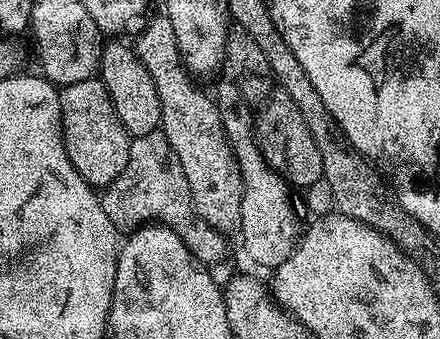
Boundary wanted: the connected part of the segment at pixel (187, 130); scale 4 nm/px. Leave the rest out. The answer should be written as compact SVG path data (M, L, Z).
M162 21L158 31L143 29L138 32L132 46L144 69L148 69L148 77L152 77L152 85L156 85L156 93L160 97L160 113L162 114L162 126L160 130L168 137L176 157L180 157L180 165L184 165L184 177L188 177L188 189L192 189L192 201L194 202L195 216L201 222L216 228L223 233L237 232L242 226L242 202L246 187L242 184L242 174L237 157L230 140L227 139L218 107L213 98L206 95L197 87L195 76L191 74L182 61L182 51L176 41L176 29L168 21Z

